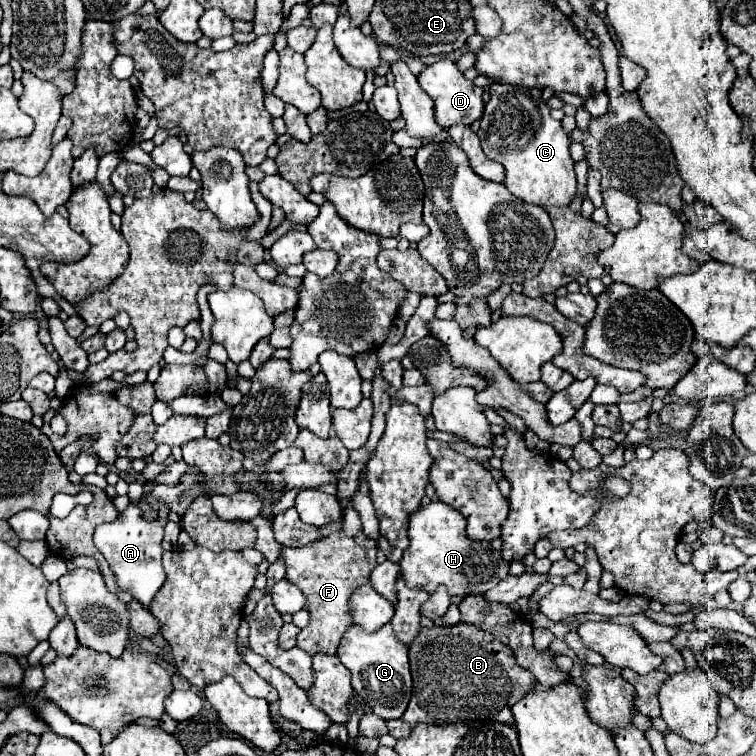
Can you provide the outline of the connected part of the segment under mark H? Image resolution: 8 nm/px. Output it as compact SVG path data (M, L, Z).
M439 500L421 506L409 516L409 548L403 552L399 564L401 564L401 574L405 582L409 582L409 586L423 586L427 592L433 592L439 584L445 584L451 596L483 594L485 590L497 586L497 582L501 582L509 574L509 562L501 556L501 550L495 550L487 540L469 540L465 536L465 518L459 514L459 510Z

